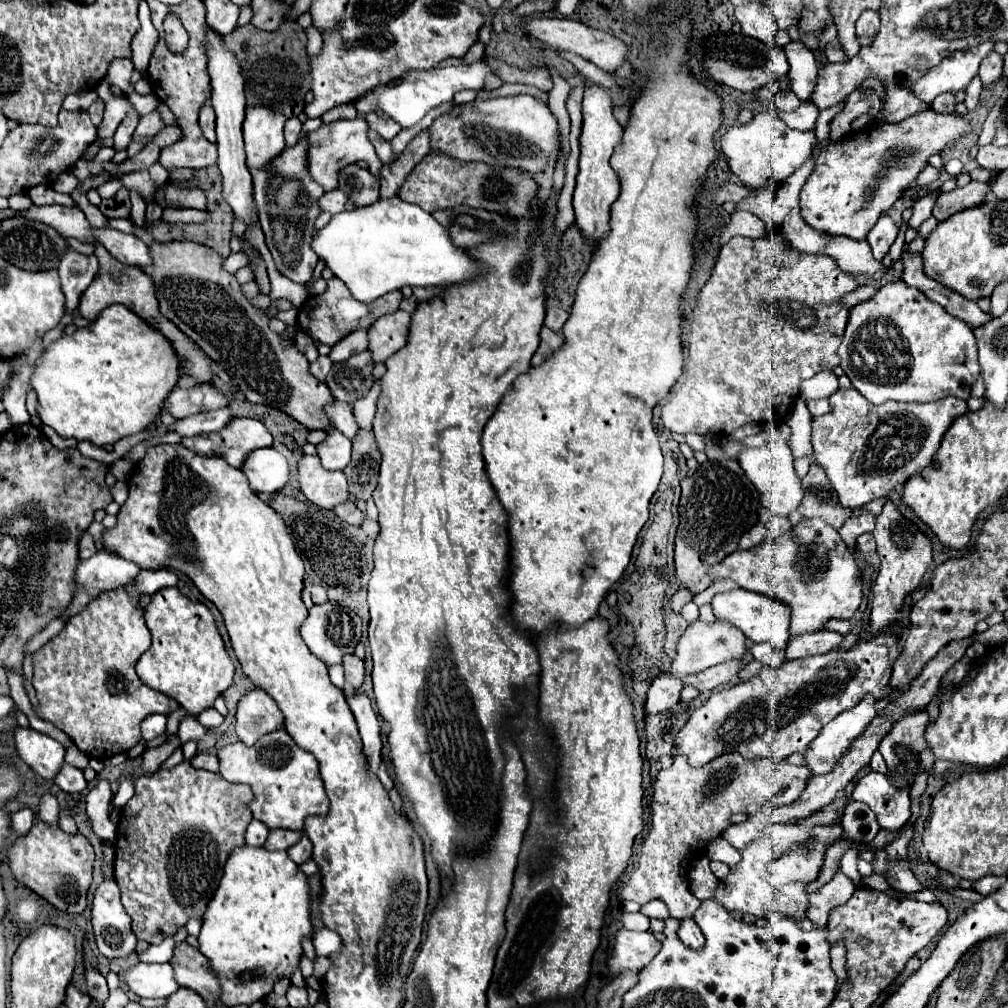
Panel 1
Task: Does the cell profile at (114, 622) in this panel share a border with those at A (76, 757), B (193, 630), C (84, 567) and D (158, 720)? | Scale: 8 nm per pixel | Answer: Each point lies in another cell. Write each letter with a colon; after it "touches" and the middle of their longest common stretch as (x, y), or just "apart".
A: touches (81, 750)
B: touches (141, 656)
C: touches (93, 599)
D: touches (145, 718)

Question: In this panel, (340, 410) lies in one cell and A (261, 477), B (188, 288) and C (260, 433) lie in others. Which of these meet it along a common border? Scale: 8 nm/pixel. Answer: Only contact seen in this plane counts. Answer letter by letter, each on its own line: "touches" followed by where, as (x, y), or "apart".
A: apart
B: touches (326, 415)
C: apart

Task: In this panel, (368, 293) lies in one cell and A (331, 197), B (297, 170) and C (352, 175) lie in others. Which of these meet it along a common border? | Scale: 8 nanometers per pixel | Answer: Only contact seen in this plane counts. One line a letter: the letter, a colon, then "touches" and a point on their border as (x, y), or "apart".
A: touches (341, 211)
B: touches (312, 249)
C: touches (365, 205)

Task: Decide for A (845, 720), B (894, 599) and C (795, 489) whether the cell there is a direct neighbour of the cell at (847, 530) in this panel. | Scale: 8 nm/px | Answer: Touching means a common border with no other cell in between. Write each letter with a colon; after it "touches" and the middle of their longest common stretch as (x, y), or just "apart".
A: apart
B: touches (874, 524)
C: apart

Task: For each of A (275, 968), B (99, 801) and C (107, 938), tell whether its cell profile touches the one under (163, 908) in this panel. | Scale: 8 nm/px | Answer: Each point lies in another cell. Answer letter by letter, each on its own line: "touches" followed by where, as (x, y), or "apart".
A: touches (220, 879)
B: touches (116, 833)
C: touches (125, 908)

